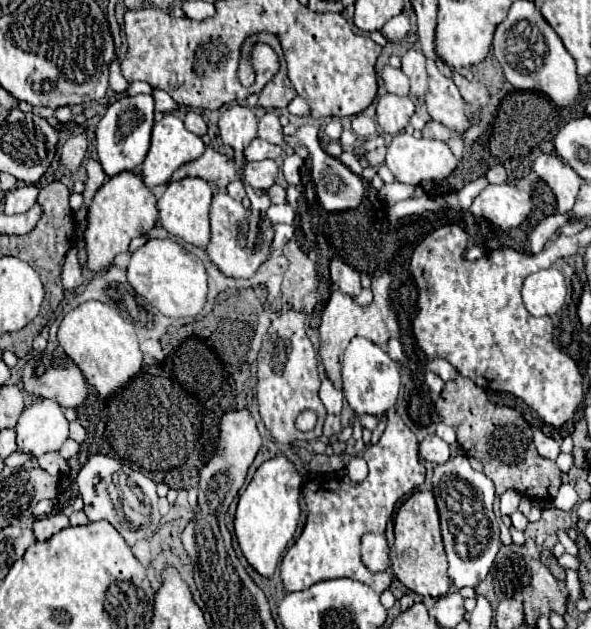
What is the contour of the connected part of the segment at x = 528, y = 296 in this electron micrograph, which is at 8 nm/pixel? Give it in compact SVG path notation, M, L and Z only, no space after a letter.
M556 268L530 274L524 280L522 300L532 316L554 316L566 298L564 276Z

